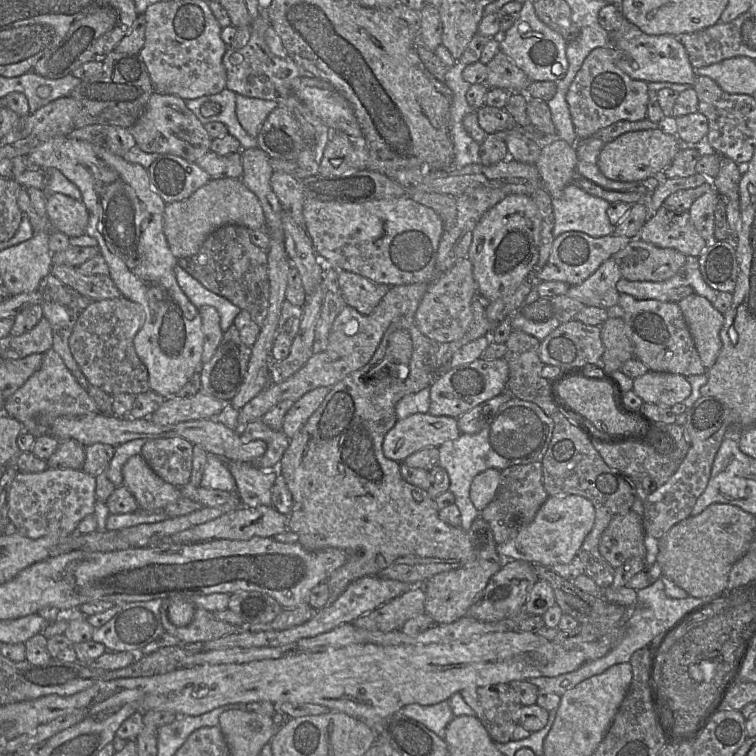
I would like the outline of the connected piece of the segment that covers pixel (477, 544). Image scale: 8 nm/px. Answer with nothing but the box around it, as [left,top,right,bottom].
[417,516,505,624]

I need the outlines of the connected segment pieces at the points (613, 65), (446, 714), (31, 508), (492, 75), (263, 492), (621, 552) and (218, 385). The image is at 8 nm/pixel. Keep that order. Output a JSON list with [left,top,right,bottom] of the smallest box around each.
[[566,46,651,140],[400,700,455,740],[8,468,96,539],[486,51,532,93],[226,460,277,506],[599,510,645,569],[199,324,251,402]]

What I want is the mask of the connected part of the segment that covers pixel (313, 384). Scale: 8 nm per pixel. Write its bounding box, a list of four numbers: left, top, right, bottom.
[239,282,429,430]

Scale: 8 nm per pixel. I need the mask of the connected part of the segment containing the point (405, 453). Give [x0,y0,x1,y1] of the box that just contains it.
[383,413,460,463]

